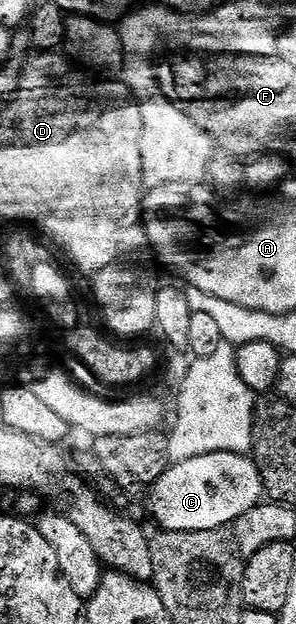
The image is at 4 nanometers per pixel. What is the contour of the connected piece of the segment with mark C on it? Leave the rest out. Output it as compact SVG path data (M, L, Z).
M210 453L197 459L185 459L167 466L166 471L150 486L151 513L155 516L156 526L169 531L209 531L234 526L235 521L245 511L264 500L263 480L259 468L250 456L242 453Z

